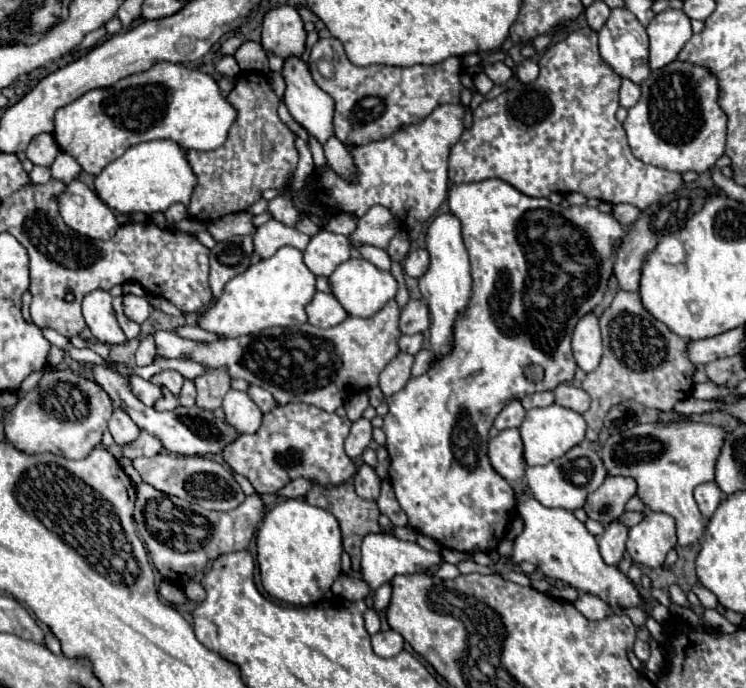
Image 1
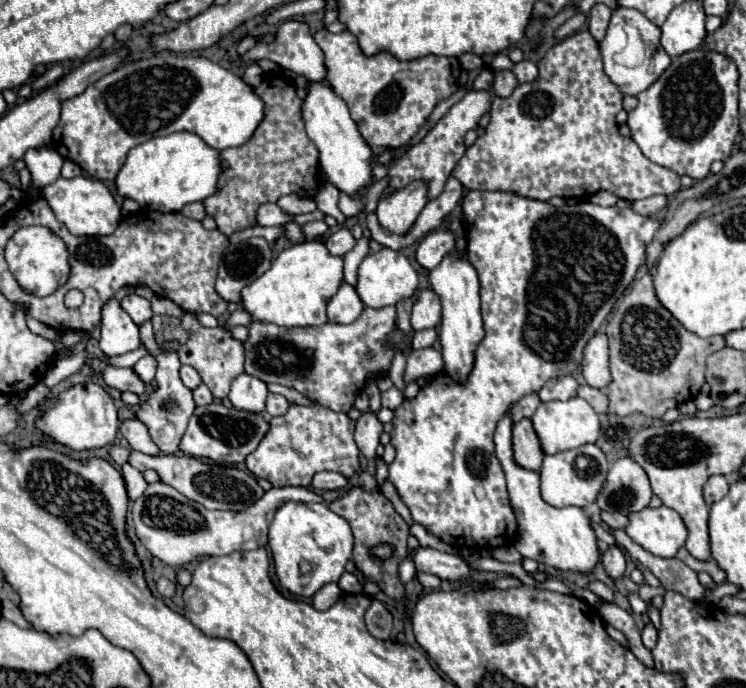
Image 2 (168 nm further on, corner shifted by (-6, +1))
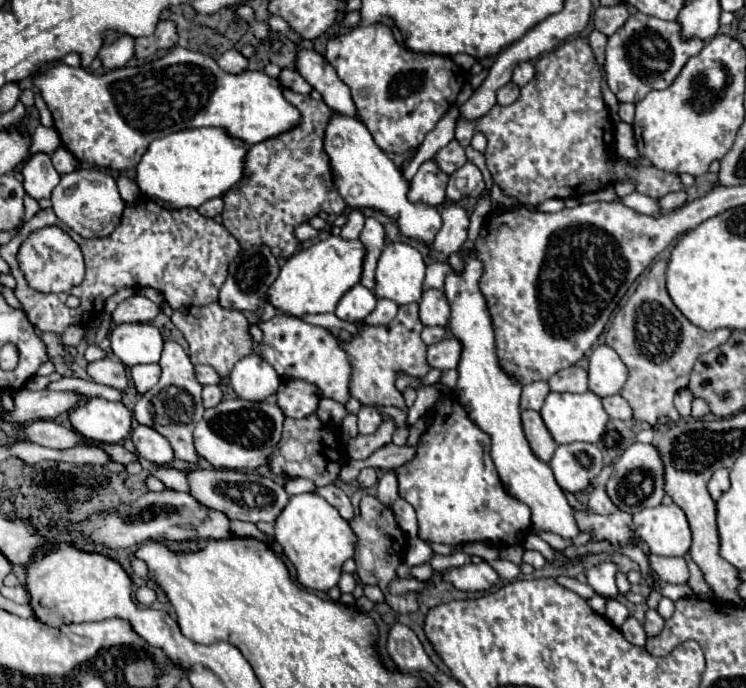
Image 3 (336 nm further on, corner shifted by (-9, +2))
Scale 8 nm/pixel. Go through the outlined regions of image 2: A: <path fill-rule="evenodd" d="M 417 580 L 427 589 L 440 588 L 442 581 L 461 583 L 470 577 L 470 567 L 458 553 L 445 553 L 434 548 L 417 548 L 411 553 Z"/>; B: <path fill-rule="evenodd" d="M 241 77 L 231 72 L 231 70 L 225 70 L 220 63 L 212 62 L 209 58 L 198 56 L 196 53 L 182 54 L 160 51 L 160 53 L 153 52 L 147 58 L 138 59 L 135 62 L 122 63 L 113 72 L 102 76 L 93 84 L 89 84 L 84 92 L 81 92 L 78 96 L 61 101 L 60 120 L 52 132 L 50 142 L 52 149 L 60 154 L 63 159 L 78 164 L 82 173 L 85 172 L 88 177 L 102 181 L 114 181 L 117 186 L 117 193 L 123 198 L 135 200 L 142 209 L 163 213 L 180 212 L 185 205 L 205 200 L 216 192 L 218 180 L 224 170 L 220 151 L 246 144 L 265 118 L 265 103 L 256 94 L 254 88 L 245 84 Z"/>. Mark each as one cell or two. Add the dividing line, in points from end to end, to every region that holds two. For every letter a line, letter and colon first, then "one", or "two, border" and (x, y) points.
A: two, border (418, 571), (431, 573), (441, 581)
B: two, border (219, 151), (192, 131), (181, 130), (150, 137), (127, 153), (115, 180)

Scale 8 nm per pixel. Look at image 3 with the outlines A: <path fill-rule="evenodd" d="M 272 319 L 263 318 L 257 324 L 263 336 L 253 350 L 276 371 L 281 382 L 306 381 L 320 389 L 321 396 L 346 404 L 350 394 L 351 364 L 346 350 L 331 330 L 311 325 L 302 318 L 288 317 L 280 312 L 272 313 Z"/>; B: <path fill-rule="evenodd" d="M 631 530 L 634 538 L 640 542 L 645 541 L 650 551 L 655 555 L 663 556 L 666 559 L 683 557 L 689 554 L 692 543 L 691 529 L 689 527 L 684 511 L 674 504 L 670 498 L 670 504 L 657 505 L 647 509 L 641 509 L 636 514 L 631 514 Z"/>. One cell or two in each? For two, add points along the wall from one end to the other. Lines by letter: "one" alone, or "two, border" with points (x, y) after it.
A: one
B: one

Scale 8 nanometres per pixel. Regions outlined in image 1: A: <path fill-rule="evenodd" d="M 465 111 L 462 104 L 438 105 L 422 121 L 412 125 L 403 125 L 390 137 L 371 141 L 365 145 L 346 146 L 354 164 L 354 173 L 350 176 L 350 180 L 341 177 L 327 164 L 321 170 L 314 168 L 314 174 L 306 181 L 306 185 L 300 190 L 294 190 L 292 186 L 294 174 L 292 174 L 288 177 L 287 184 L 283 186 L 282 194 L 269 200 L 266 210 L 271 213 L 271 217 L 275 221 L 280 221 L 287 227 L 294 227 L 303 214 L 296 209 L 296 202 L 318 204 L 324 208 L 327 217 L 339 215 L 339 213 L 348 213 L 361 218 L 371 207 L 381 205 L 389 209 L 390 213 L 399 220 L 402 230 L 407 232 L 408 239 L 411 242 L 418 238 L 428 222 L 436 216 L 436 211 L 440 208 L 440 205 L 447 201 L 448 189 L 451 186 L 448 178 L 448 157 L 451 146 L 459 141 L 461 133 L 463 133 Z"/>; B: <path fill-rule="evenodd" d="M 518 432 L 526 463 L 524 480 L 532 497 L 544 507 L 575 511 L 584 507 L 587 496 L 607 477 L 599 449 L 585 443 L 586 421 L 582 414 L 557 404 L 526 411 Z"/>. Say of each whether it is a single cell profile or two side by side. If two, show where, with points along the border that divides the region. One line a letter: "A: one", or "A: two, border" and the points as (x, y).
A: one
B: two, border (584, 443), (576, 444), (562, 456), (546, 464), (526, 466)

